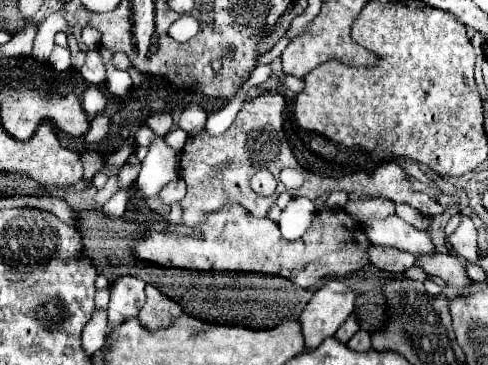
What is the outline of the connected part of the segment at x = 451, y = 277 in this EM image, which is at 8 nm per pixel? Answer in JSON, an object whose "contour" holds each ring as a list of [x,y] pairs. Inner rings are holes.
{"contour":[[[435,253],[435,255],[419,255],[417,265],[429,273],[441,277],[447,285],[463,287],[469,285],[471,279],[465,275],[463,261],[451,253]]]}

